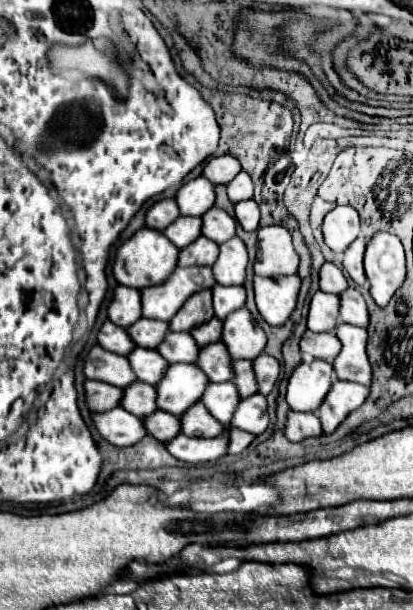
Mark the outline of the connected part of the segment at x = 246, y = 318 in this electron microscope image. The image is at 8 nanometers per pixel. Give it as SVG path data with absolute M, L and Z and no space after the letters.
M243 307L225 317L221 341L229 349L229 357L253 361L253 357L259 357L263 353L267 337L251 313Z

